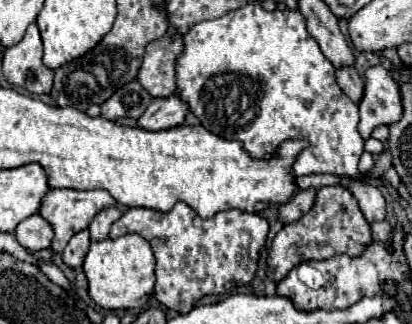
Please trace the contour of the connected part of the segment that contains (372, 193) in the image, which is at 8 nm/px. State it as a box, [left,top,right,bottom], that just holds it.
[347,181,385,223]

